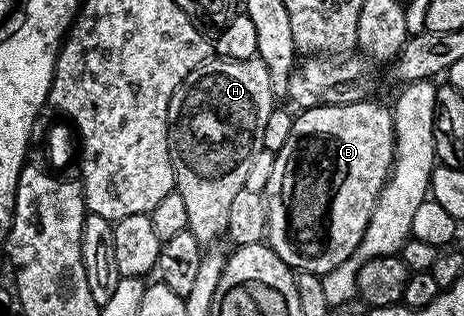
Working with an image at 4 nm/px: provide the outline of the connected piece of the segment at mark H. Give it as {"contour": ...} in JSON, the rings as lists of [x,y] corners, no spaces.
{"contour":[[[258,57],[248,58],[245,61],[231,61],[222,58],[210,59],[199,68],[191,71],[188,76],[186,76],[183,84],[172,94],[171,104],[168,105],[168,150],[172,160],[173,185],[176,194],[183,196],[183,201],[187,207],[188,230],[193,233],[195,240],[201,242],[202,247],[212,247],[214,243],[216,243],[213,241],[226,233],[228,228],[228,212],[230,211],[231,203],[234,201],[234,197],[238,195],[239,190],[245,188],[248,169],[251,168],[251,163],[255,160],[258,152],[264,149],[264,125],[267,124],[267,119],[275,108],[275,102],[273,101],[275,101],[275,95],[271,88],[270,73],[267,70],[267,66],[263,64]]]}

